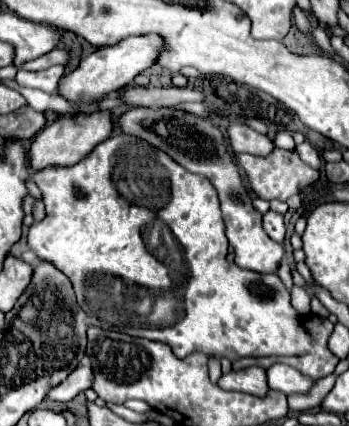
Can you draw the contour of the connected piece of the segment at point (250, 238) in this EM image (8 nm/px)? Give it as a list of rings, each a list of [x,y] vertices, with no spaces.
[[[132,107],[118,117],[118,125],[122,127],[124,133],[140,137],[150,145],[166,151],[174,161],[178,161],[190,173],[200,173],[210,179],[210,183],[216,187],[220,197],[226,237],[234,247],[236,253],[234,261],[238,267],[256,273],[278,271],[280,261],[284,257],[284,245],[272,241],[268,233],[262,229],[262,215],[252,207],[252,199],[248,195],[246,183],[238,173],[234,155],[228,151],[226,135],[220,129],[216,129],[204,117],[194,117],[184,111],[178,113],[178,109],[170,109],[170,107],[156,107],[156,109]]]

